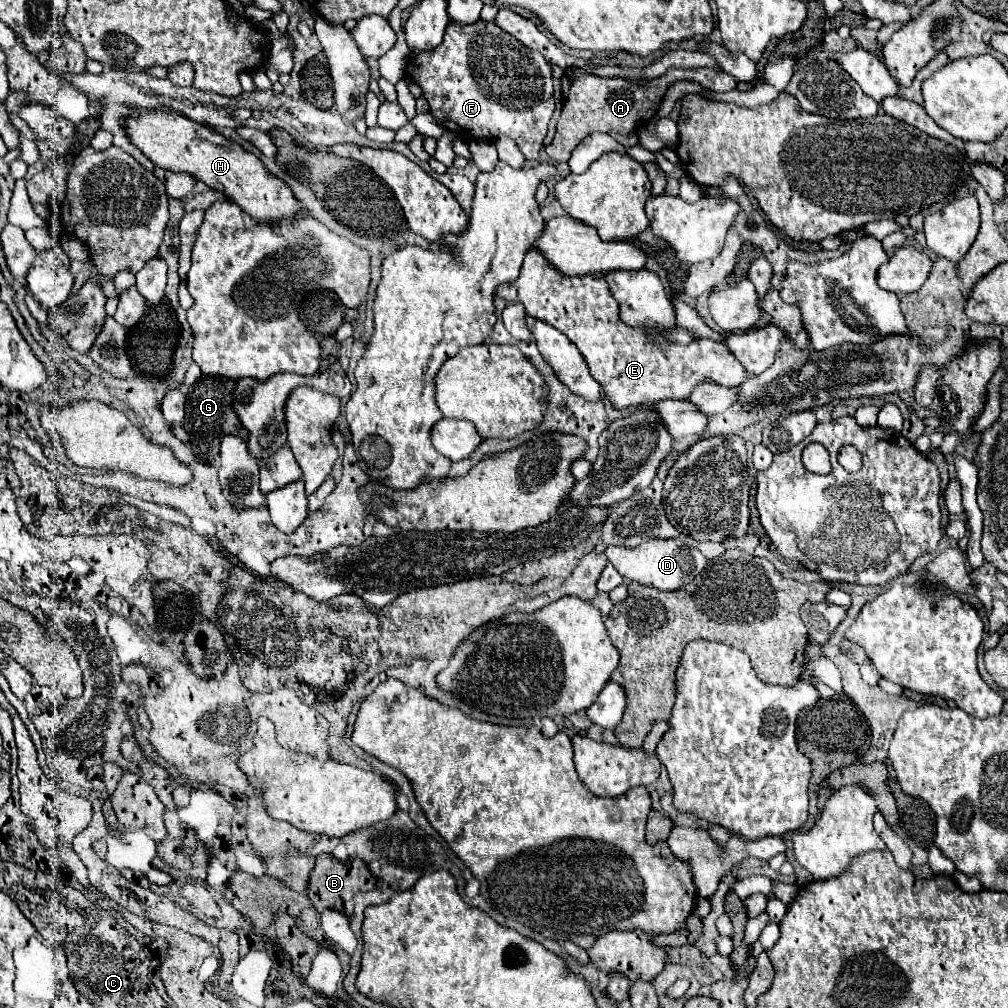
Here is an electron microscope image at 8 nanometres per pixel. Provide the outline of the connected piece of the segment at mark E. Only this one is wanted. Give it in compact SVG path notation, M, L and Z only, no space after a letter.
M528 251L522 263L522 275L514 283L500 285L498 297L520 301L530 317L536 317L562 331L584 355L592 377L602 385L606 399L614 409L652 407L662 399L686 399L696 383L712 381L722 387L738 387L748 373L728 351L726 343L696 339L690 345L668 345L664 349L650 343L642 331L624 327L618 317L618 303L600 277L566 277L558 273L538 253Z

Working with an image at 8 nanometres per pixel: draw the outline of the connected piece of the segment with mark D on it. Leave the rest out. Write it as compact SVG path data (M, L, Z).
M650 539L634 549L610 545L606 549L606 557L622 577L642 585L652 585L662 591L676 591L682 585L688 585L688 581L692 581L708 563L708 559L696 547L688 547L680 539Z

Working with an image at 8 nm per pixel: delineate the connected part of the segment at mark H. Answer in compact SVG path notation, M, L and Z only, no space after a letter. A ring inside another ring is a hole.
M168 107L138 109L138 117L126 117L126 133L130 141L158 167L190 173L194 179L204 181L208 187L222 191L230 201L240 205L254 221L278 221L280 217L292 217L296 213L306 213L302 203L294 199L290 187L278 177L270 175L264 163L244 151L238 143L228 141L212 127L200 125L182 113L176 113Z

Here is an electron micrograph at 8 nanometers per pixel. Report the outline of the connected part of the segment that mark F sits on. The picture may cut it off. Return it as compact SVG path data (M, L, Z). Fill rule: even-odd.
M450 23L440 47L410 55L408 77L424 91L430 113L442 127L462 139L490 139L508 135L528 161L538 161L556 101L552 65L536 51L524 47L496 23Z

